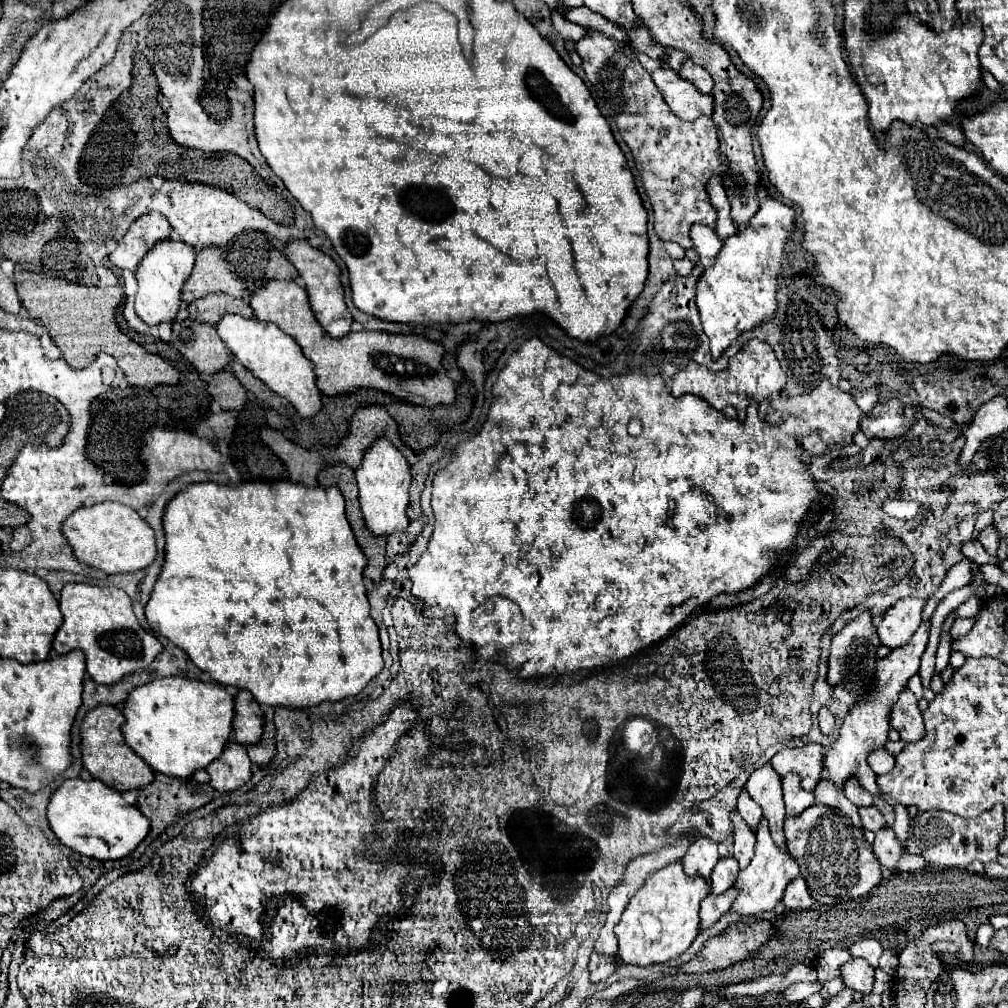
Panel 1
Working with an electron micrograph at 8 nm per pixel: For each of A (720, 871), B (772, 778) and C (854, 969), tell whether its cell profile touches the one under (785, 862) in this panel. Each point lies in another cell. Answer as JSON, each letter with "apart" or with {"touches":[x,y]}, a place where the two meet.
{"A":{"touches":[736,878]},"B":{"touches":[771,835]},"C":"apart"}

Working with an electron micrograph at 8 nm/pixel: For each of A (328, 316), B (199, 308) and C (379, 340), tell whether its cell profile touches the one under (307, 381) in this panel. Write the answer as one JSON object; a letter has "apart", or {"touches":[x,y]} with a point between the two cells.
{"A":"apart","B":{"touches":[235,314]},"C":{"touches":[297,344]}}

